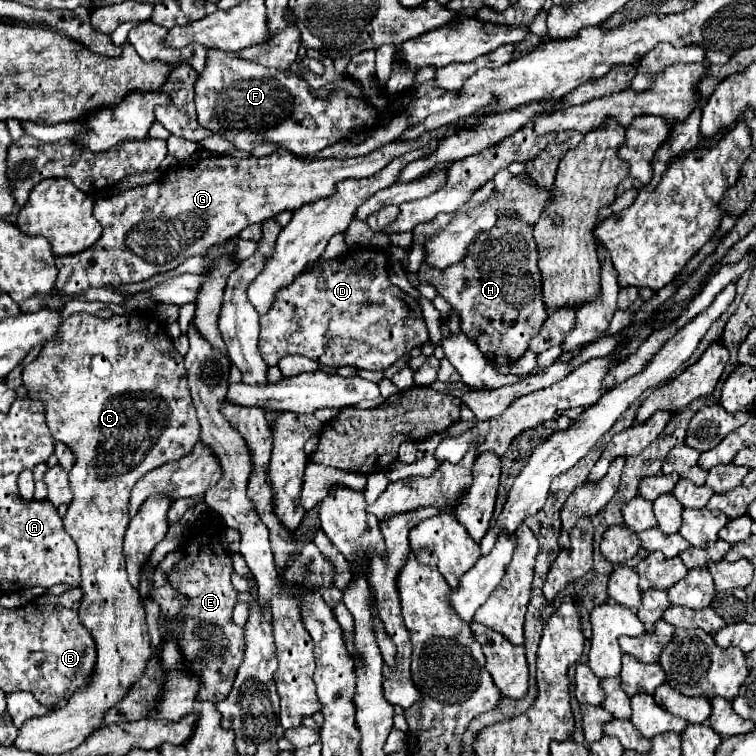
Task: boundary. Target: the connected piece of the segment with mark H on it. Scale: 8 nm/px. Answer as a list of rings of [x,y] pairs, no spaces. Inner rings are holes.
[[[506,220],[506,224],[498,224],[498,228],[490,232],[482,232],[462,264],[456,264],[446,272],[434,272],[434,268],[422,266],[418,278],[420,282],[436,286],[438,294],[452,308],[458,308],[462,332],[476,342],[478,350],[492,364],[508,366],[528,350],[528,342],[540,332],[548,318],[542,304],[536,260],[538,252],[532,228]]]

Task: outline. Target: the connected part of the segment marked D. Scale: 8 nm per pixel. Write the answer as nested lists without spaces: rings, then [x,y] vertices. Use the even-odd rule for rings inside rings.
[[[360,248],[354,250],[352,258],[328,260],[318,268],[298,276],[294,284],[280,288],[270,312],[260,316],[258,348],[266,364],[276,366],[280,358],[288,354],[300,354],[330,368],[354,366],[366,370],[386,370],[398,358],[428,342],[428,330],[420,304],[390,282],[388,270],[384,272],[384,264],[388,268],[388,256],[382,250]]]

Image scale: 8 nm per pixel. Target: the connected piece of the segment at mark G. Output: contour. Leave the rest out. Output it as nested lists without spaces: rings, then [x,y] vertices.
[[[390,142],[366,156],[348,158],[348,160],[302,160],[286,152],[284,148],[278,148],[264,158],[230,158],[230,156],[212,154],[200,148],[188,160],[180,160],[178,164],[170,166],[152,184],[122,190],[120,194],[98,200],[94,204],[94,218],[102,224],[104,232],[92,248],[86,248],[72,256],[70,254],[56,256],[56,266],[60,270],[56,278],[56,286],[68,294],[74,294],[82,288],[92,288],[92,286],[120,288],[126,284],[146,282],[156,274],[166,274],[178,268],[190,256],[204,254],[206,248],[220,244],[222,240],[236,238],[250,224],[264,222],[266,218],[274,218],[284,210],[294,212],[304,204],[332,196],[336,190],[336,184],[342,180],[370,178],[372,174],[382,170],[386,164],[390,164],[392,158],[410,152],[410,148],[414,148],[414,144]]]

